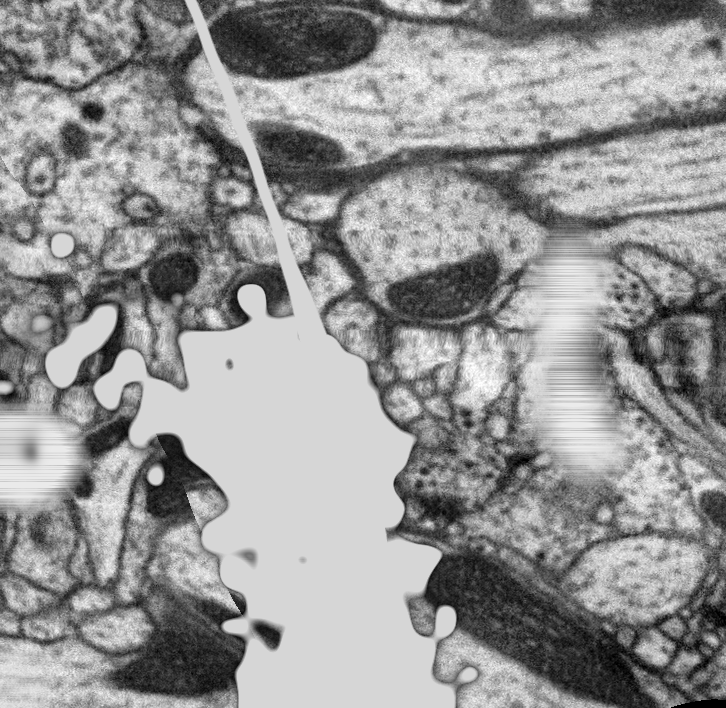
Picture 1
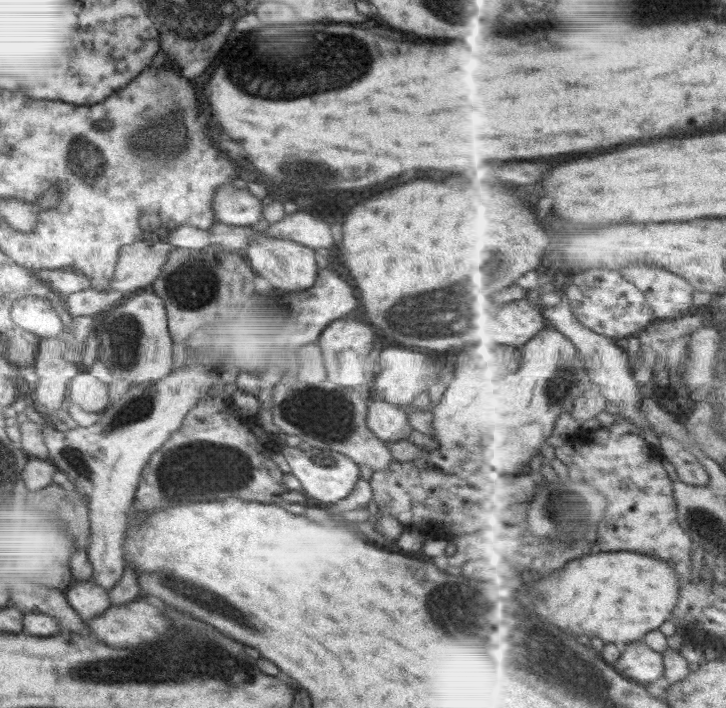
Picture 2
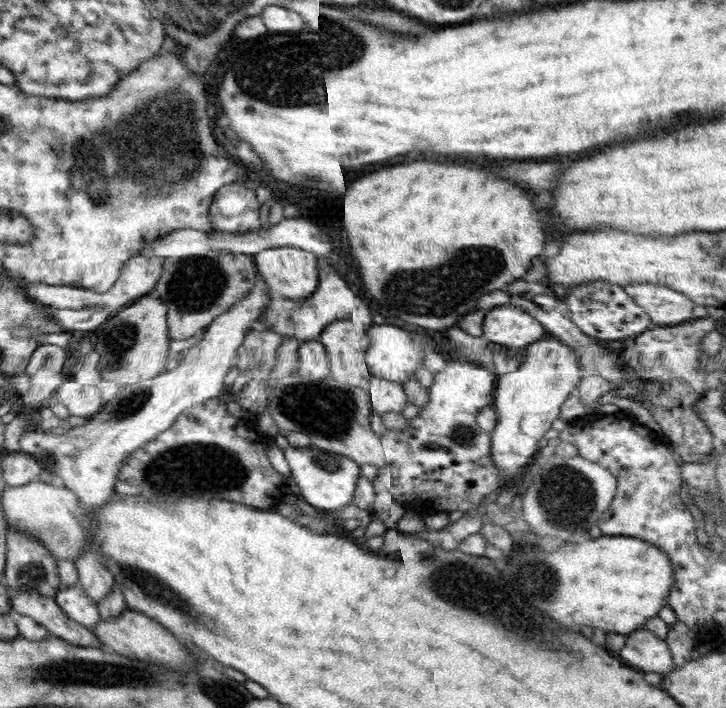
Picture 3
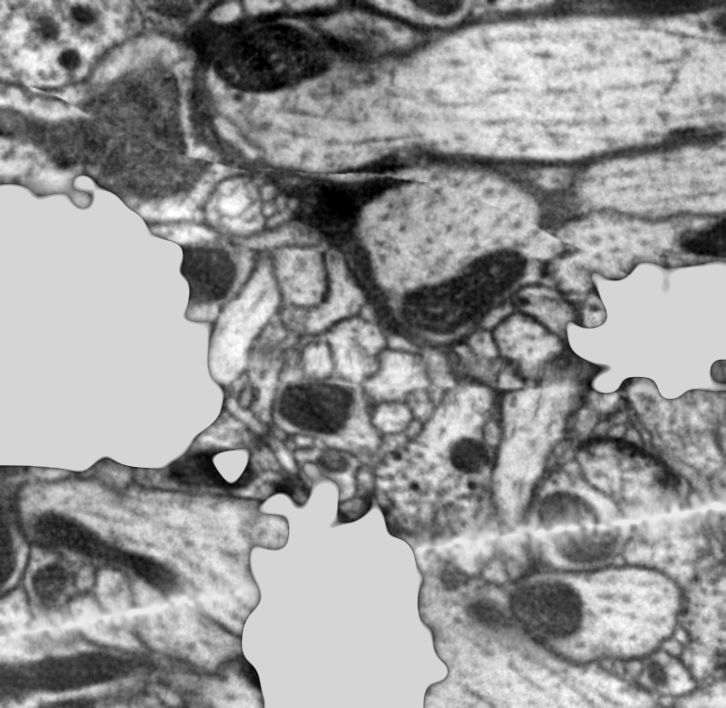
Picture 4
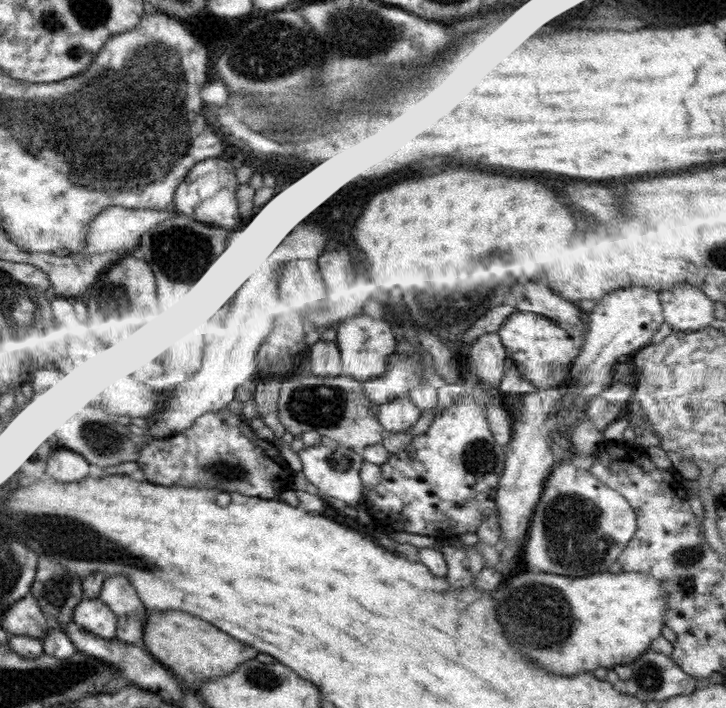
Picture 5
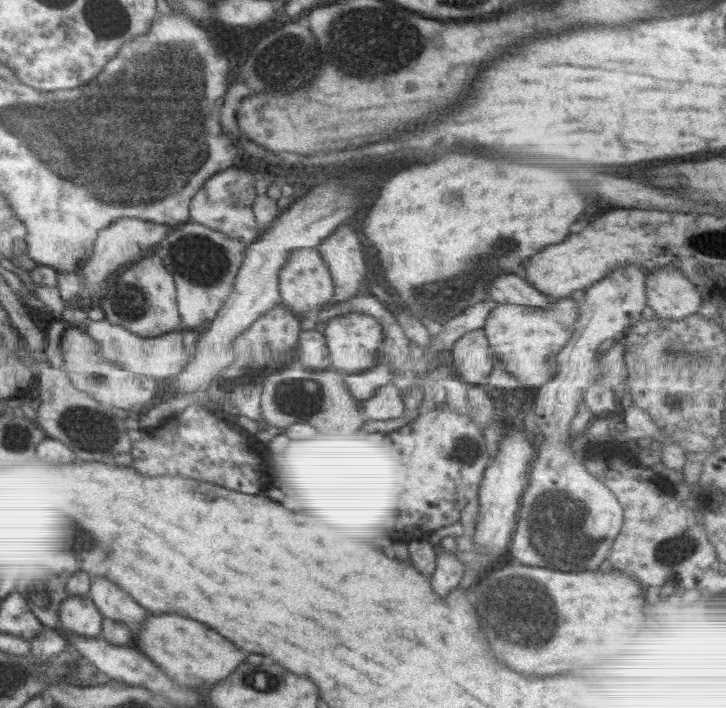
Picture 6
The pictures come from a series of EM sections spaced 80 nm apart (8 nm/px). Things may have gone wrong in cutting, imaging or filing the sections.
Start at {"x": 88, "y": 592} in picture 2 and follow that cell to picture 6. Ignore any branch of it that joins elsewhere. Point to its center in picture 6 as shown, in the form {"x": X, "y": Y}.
{"x": 79, "y": 615}

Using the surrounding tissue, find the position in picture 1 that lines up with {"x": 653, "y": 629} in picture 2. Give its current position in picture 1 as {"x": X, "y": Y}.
{"x": 668, "y": 615}

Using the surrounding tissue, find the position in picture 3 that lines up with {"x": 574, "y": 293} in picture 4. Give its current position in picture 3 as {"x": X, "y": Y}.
{"x": 562, "y": 289}

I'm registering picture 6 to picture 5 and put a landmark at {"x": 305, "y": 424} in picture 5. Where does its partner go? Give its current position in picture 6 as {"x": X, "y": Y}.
{"x": 292, "y": 418}

